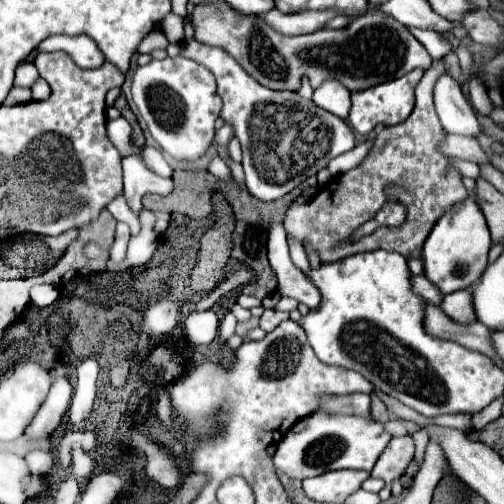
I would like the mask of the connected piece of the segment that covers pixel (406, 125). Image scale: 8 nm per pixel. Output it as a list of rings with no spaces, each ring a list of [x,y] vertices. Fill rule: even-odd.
[[[433,60],[431,68],[425,70],[415,90],[417,102],[411,116],[397,126],[383,128],[375,136],[371,152],[359,166],[331,178],[331,182],[325,184],[319,194],[315,194],[305,204],[293,202],[289,206],[283,220],[287,236],[299,240],[301,244],[309,244],[319,254],[323,264],[331,264],[341,258],[375,248],[383,248],[389,252],[395,250],[405,258],[421,258],[423,242],[427,240],[439,216],[443,216],[443,212],[447,212],[447,208],[451,208],[455,200],[463,200],[463,196],[467,196],[459,170],[451,164],[451,158],[439,150],[441,142],[445,140],[445,128],[441,126],[435,112],[433,86],[443,72],[445,62]],[[387,200],[405,204],[407,220],[401,226],[381,226],[367,238],[361,238],[353,244],[337,246],[339,242],[347,240],[355,228],[359,228],[379,212],[379,202]]]

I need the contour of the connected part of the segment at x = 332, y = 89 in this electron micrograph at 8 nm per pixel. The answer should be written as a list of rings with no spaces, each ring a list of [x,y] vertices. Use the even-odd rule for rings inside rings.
[[[329,80],[329,82],[323,82],[319,86],[319,90],[313,92],[313,102],[319,108],[345,120],[349,116],[349,108],[351,108],[351,94],[347,92],[347,88],[343,88],[343,84]]]

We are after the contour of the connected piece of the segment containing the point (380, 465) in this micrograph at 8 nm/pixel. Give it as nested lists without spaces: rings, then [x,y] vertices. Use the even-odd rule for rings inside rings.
[[[405,434],[405,436],[395,436],[387,446],[387,452],[383,452],[383,456],[377,460],[371,476],[385,480],[385,488],[379,492],[379,498],[383,502],[389,500],[393,480],[405,474],[405,468],[413,460],[413,454],[415,454],[415,442],[409,434]]]

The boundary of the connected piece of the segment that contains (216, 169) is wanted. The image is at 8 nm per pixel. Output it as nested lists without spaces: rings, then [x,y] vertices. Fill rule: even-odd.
[[[215,156],[215,158],[209,162],[209,172],[211,172],[213,176],[217,176],[219,180],[231,180],[231,170],[229,170],[229,166],[227,166],[219,156]]]

